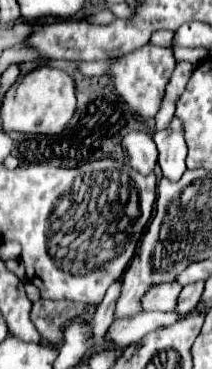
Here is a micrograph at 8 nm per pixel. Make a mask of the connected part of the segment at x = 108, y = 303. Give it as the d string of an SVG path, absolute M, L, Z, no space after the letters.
M113 283L107 289L103 301L97 305L95 315L91 317L91 333L95 333L95 347L99 347L99 343L103 341L103 335L105 335L107 327L113 321L113 309L115 309L115 301L119 297L119 291L121 291L121 283Z

